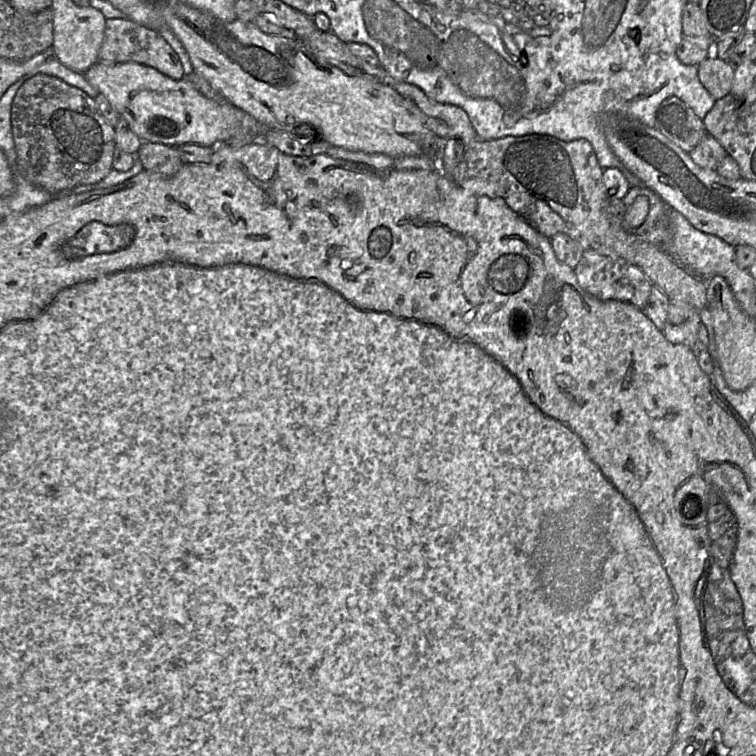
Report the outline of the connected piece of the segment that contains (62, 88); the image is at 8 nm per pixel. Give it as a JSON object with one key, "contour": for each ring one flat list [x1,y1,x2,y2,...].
{"contour":[[37,74,18,89,12,102,11,126,16,171,29,183,49,193,99,182,113,169,115,128,101,115,93,98,57,77]]}

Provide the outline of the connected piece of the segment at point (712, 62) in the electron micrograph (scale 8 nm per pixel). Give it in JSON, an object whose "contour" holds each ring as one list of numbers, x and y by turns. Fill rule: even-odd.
{"contour":[[710,54,697,68,700,82,715,101,731,92,735,67,729,61]]}

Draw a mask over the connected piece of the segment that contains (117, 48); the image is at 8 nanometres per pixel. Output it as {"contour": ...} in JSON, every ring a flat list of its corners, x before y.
{"contour":[[106,19,104,39,98,54,98,62,104,64,137,63,152,67,174,80,185,78,182,63,167,41,157,31,128,19]]}

